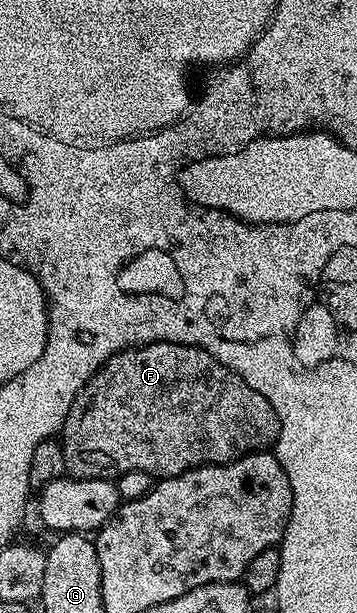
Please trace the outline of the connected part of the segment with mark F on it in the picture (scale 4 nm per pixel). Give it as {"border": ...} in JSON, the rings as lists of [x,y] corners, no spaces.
{"border":[[[153,341],[149,345],[139,345],[136,349],[122,349],[110,361],[102,365],[101,370],[79,391],[79,395],[73,401],[71,411],[65,420],[65,426],[61,428],[59,440],[63,447],[63,459],[65,460],[65,472],[72,478],[79,480],[95,479],[110,480],[122,477],[127,471],[147,471],[155,479],[162,477],[178,477],[189,469],[198,469],[201,465],[226,465],[232,461],[238,461],[240,457],[246,457],[248,453],[260,453],[276,446],[277,436],[281,430],[281,420],[277,418],[277,412],[241,378],[234,369],[219,363],[215,355],[211,355],[198,345],[180,345],[170,341]]]}

